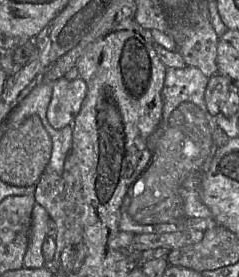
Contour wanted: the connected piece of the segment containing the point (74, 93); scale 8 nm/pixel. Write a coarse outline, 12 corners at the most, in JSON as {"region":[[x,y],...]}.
{"region":[[78,77],[54,82],[47,119],[73,125],[87,94]]}

